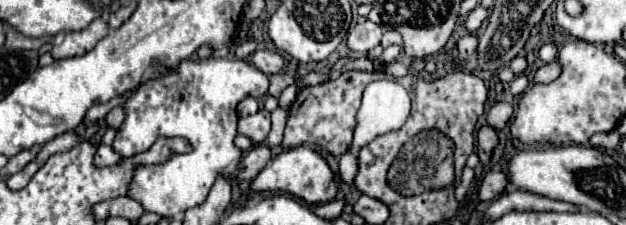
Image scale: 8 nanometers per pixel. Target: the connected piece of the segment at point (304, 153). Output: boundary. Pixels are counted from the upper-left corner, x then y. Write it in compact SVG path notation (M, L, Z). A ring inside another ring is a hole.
M293 147L279 153L253 181L251 191L283 191L293 197L299 197L308 204L327 203L337 195L337 185L327 161L309 147Z

